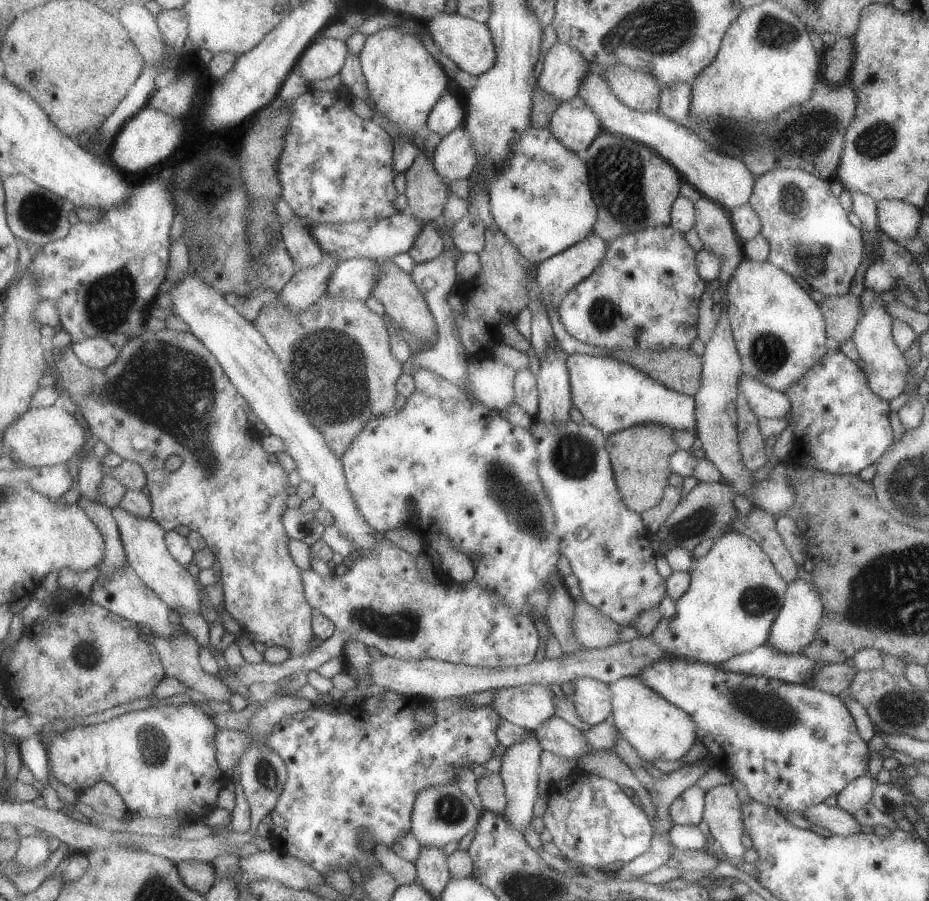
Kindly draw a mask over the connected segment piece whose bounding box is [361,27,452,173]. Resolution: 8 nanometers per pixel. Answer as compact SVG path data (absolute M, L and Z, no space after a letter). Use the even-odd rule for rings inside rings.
M408 27L385 28L369 35L361 56L377 110L399 127L399 137L395 140L397 173L407 172L424 153L417 143L417 135L427 131L432 111L449 90L452 80L424 41Z

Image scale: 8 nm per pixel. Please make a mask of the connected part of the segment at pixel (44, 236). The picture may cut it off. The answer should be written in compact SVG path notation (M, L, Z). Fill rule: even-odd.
M14 175L6 178L8 195L9 223L16 236L32 244L47 245L51 242L67 239L72 227L79 223L77 204L53 190L40 186L26 175Z

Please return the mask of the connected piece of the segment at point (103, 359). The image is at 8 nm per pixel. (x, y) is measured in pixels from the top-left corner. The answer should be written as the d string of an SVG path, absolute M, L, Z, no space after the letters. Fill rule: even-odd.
M106 337L87 338L72 343L76 354L86 364L105 369L112 366L121 355L121 349Z

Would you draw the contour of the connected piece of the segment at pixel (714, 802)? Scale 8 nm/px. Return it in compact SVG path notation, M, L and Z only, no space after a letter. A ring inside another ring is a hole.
M731 784L718 785L705 792L702 820L705 831L722 845L730 864L737 868L744 861L746 848L742 844L745 828L738 794Z

